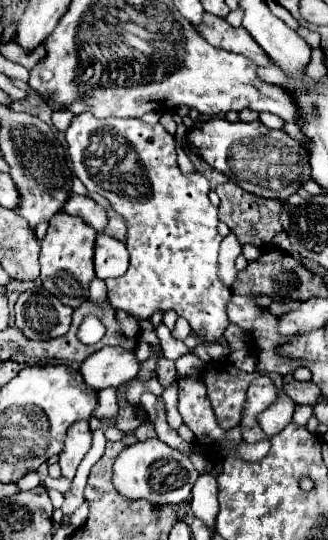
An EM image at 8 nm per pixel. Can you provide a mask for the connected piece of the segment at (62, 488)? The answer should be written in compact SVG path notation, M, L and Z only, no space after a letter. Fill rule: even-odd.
M46 477L44 479L44 485L48 487L48 489L56 489L56 491L60 491L62 495L70 489L70 485L72 485L72 481L68 481L66 477L60 477L60 479L52 479L52 477Z

